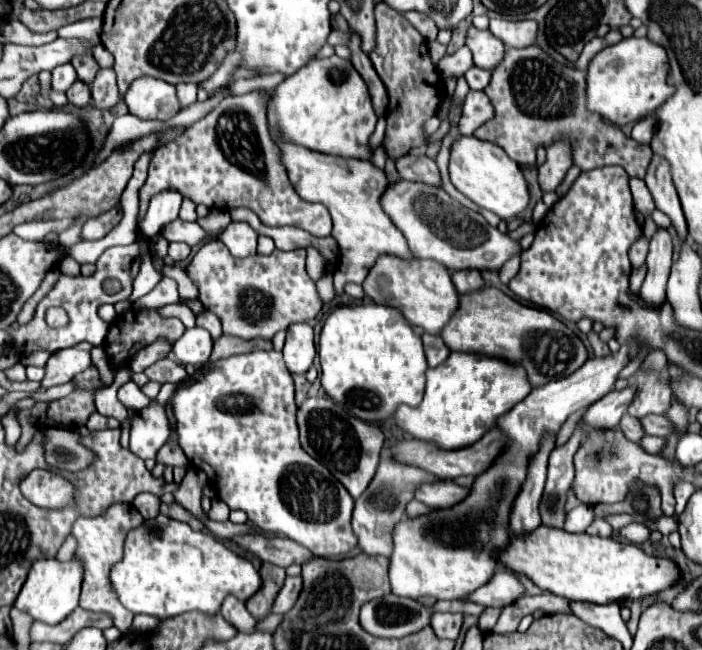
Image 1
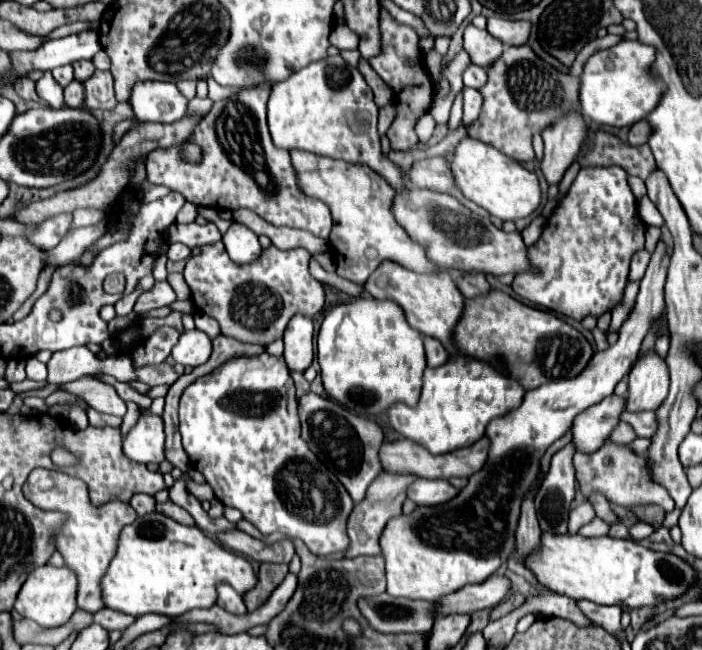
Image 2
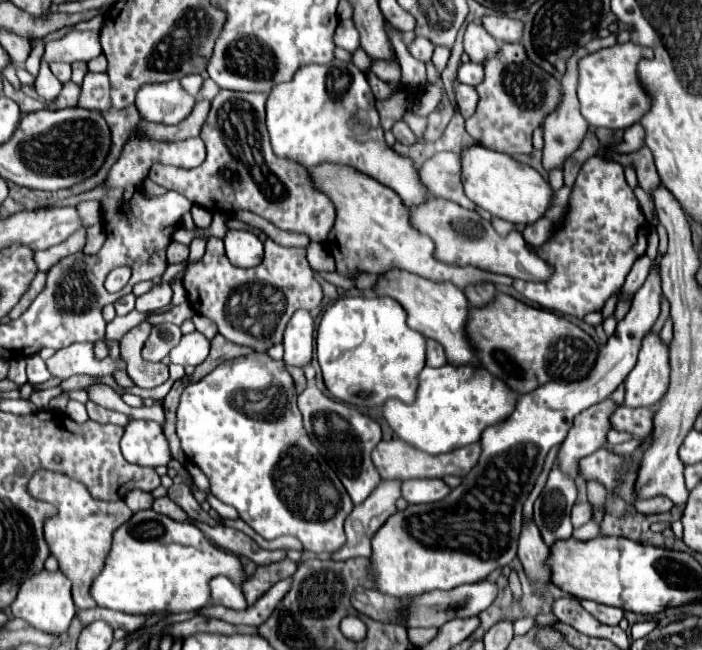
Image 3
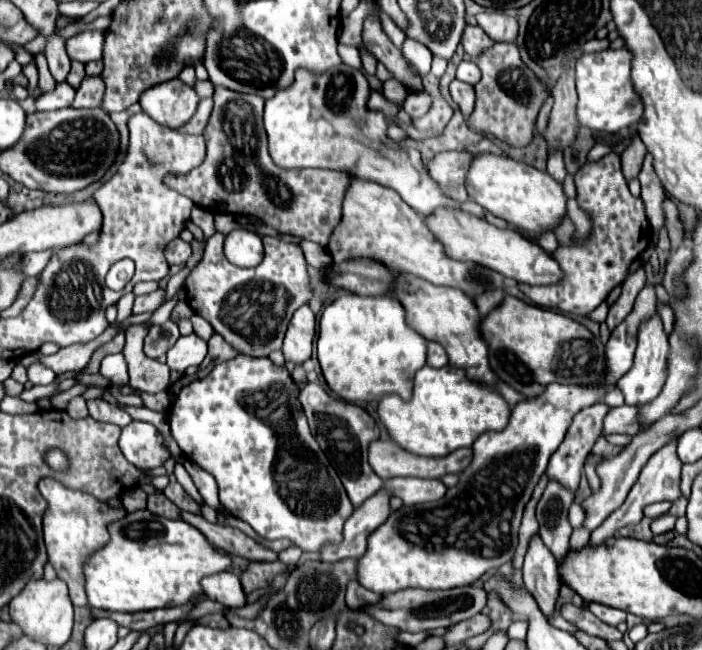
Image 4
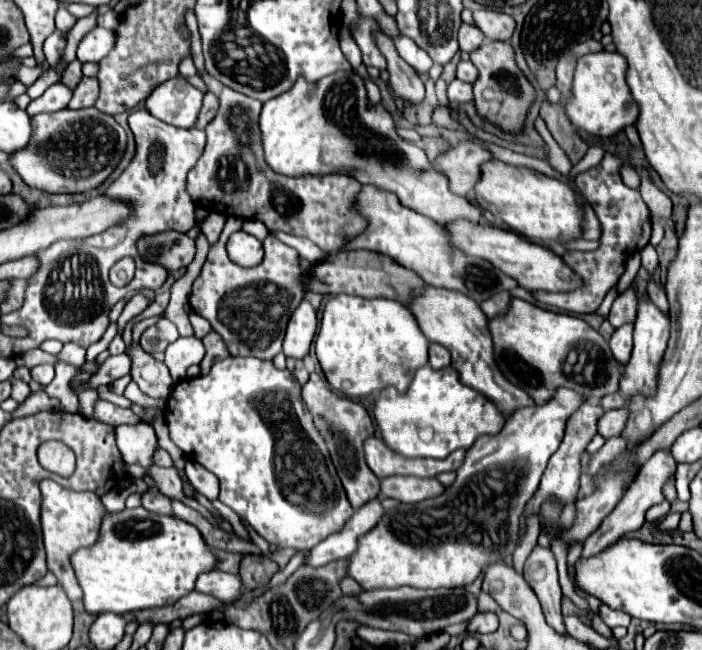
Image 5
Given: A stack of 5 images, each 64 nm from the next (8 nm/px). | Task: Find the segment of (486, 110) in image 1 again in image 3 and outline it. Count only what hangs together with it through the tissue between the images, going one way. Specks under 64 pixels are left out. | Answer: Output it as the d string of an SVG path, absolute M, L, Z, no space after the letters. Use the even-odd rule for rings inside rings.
M468 84L456 86L456 104L458 104L458 110L464 118L470 118L474 114L476 102L478 102L478 94L476 94L474 86L468 86Z

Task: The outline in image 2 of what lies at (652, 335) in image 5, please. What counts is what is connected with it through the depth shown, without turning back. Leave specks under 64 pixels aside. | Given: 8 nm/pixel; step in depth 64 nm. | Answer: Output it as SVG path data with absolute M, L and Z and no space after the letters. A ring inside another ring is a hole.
M648 350L628 374L626 410L642 412L656 410L668 396L668 366L656 350Z

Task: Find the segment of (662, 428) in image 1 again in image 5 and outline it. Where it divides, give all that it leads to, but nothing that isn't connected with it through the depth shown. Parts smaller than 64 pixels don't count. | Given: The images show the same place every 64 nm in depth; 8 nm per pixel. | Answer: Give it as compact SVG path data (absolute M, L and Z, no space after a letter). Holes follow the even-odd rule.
M624 408L618 410L606 410L600 420L598 420L598 434L604 436L606 440L612 436L618 436L624 428L624 422L628 418L628 412Z

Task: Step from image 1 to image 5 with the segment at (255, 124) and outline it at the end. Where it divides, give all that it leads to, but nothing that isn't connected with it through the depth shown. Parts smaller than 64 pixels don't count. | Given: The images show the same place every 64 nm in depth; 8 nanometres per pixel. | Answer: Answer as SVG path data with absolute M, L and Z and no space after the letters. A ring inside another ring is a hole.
M208 72L202 74L202 80L208 90L220 98L220 110L206 126L208 140L204 154L188 172L186 184L196 206L222 216L260 220L270 232L304 236L326 254L342 250L342 246L368 228L368 220L356 210L356 196L362 190L360 182L346 174L302 178L274 174L262 158L258 130L262 104L224 86L222 82L216 82Z

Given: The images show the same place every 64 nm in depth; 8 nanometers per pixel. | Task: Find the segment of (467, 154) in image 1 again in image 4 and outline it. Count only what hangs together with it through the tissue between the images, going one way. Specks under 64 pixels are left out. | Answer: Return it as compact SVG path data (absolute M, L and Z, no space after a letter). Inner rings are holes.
M476 154L466 182L472 200L476 200L482 208L506 220L510 226L522 230L528 236L554 232L568 216L568 198L562 184L556 182L548 172L540 172L526 162L496 154Z

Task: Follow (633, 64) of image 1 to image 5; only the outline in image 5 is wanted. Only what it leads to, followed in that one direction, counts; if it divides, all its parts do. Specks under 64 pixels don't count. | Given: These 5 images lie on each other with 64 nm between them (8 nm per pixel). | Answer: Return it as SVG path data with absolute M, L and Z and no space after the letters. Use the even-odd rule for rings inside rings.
M616 52L586 54L578 60L572 80L570 96L564 100L566 116L578 128L594 136L614 136L638 118L638 106L630 96L630 88L624 80L626 60Z

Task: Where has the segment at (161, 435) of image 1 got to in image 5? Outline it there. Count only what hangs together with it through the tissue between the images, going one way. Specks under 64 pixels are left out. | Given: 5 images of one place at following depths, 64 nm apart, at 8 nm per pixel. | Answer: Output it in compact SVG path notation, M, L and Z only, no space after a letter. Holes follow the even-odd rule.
M116 426L116 444L126 462L134 462L140 466L152 464L152 454L156 450L156 436L152 426Z

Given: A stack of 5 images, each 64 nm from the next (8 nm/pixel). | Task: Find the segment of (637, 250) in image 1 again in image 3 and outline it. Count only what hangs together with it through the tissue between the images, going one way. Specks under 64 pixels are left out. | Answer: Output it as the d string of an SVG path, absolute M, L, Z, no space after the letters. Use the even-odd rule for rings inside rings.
M640 256L636 262L634 262L634 266L632 266L632 270L628 272L628 276L626 276L626 282L624 282L624 286L622 286L622 294L620 294L620 300L626 300L626 298L632 298L634 296L634 292L644 284L644 280L648 278L648 272L650 272L650 258L648 256Z

